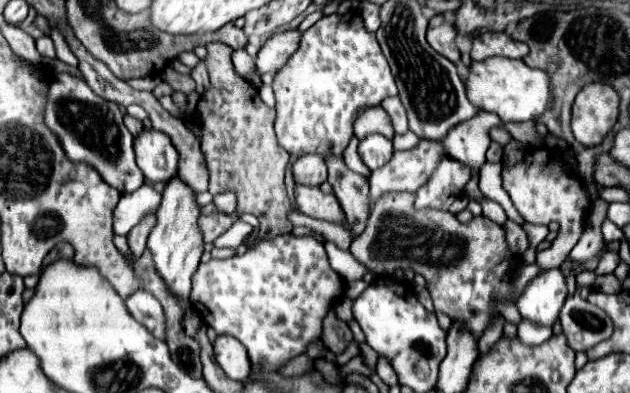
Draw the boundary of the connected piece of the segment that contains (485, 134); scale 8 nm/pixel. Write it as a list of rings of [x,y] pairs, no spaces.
[[[480,111],[466,123],[458,123],[456,127],[452,127],[452,131],[448,131],[448,135],[442,139],[442,145],[448,151],[448,155],[458,159],[460,163],[466,163],[474,173],[470,183],[466,185],[468,199],[484,197],[478,189],[478,169],[486,159],[484,155],[490,145],[490,129],[500,123],[502,121],[498,119],[498,115]]]

